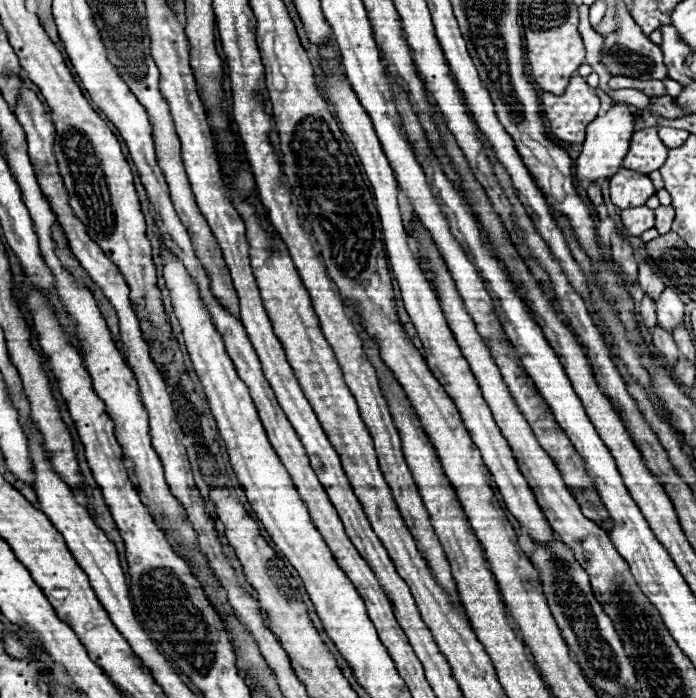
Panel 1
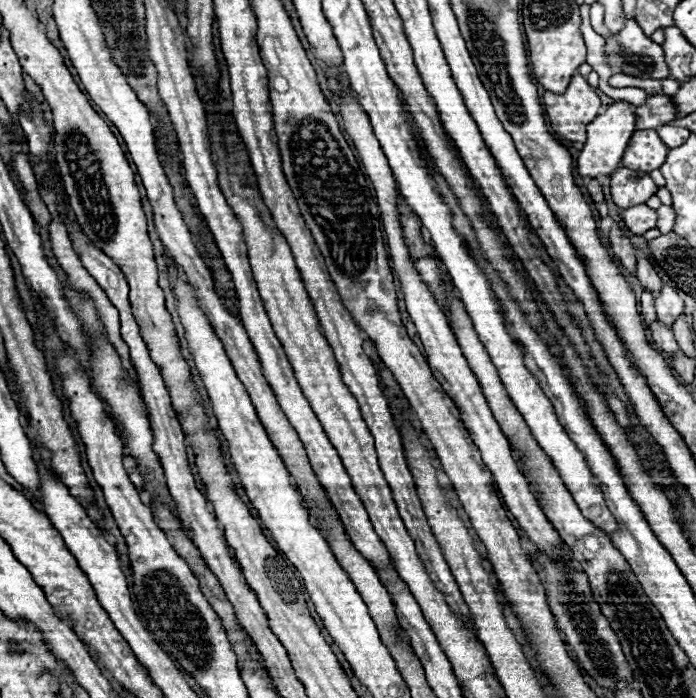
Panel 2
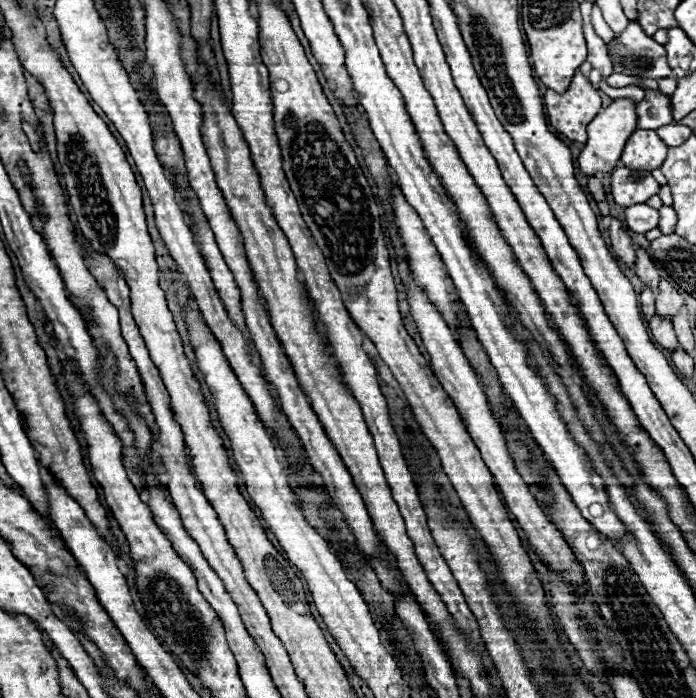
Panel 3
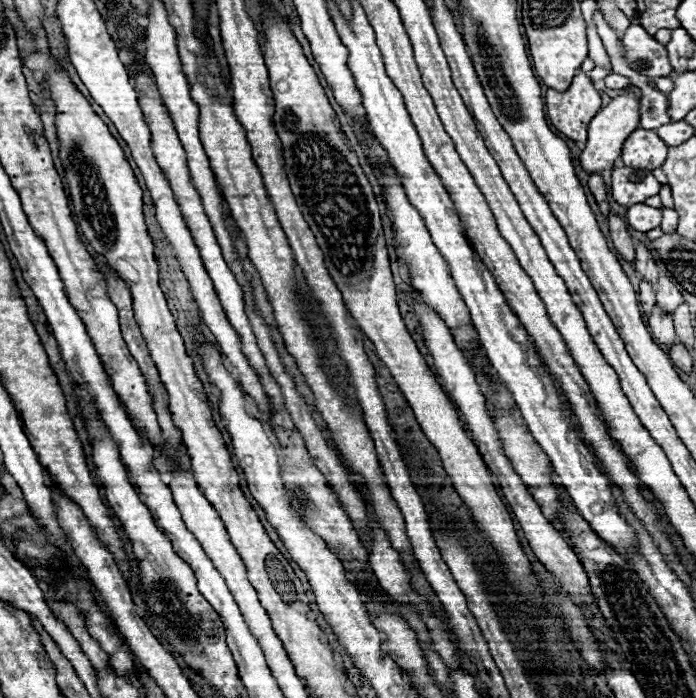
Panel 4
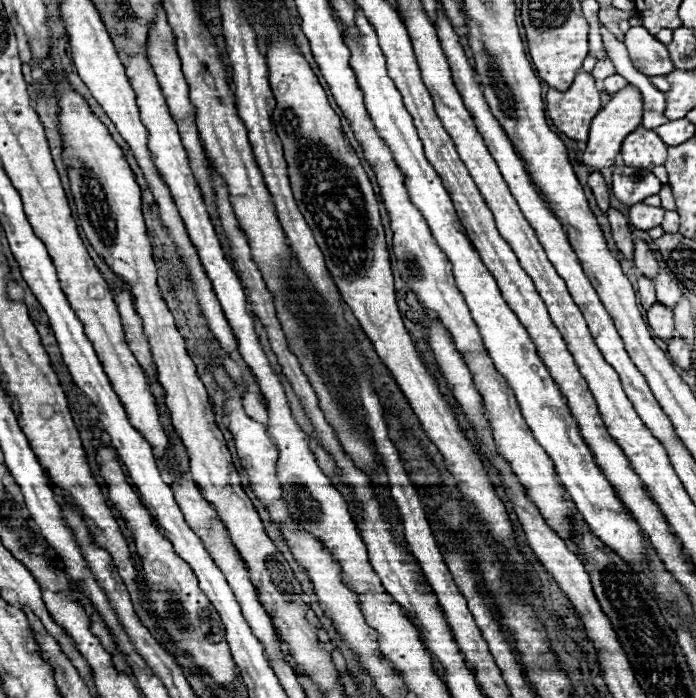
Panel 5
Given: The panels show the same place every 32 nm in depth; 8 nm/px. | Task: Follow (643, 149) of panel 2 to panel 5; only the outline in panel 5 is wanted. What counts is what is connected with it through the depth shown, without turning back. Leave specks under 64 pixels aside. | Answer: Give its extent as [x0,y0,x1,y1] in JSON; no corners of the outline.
[622,128,666,170]

